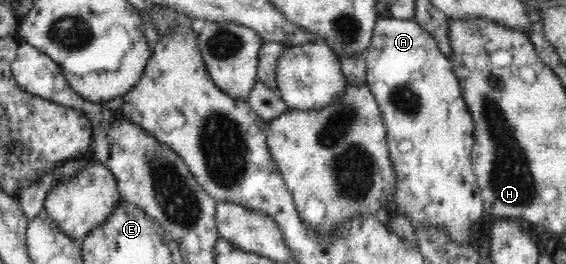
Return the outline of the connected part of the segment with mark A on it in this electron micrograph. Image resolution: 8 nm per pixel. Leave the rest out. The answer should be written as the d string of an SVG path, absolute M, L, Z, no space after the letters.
M379 17L366 53L367 85L374 94L387 129L392 170L396 176L396 211L392 215L408 216L414 229L432 226L446 230L451 241L470 245L472 227L485 211L472 164L475 144L474 120L467 108L457 75L452 71L436 40L413 19Z

